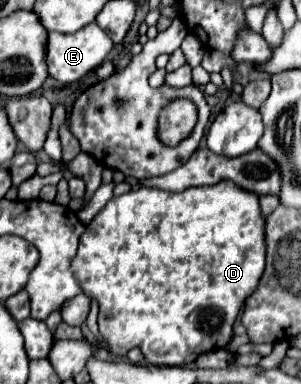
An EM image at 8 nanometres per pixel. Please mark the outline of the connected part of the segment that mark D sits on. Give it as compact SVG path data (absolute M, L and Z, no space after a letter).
M220 182L214 186L200 186L200 188L186 188L184 192L164 192L156 188L138 188L130 190L122 196L112 198L98 216L88 224L86 234L80 236L78 254L72 258L72 272L82 288L82 292L98 302L98 328L100 334L108 340L108 344L118 350L112 354L116 358L126 356L128 350L140 348L146 362L160 364L160 366L190 366L200 354L224 348L232 340L232 324L244 304L244 300L254 292L262 272L264 272L264 218L260 214L258 196L252 192L242 192L232 182Z

